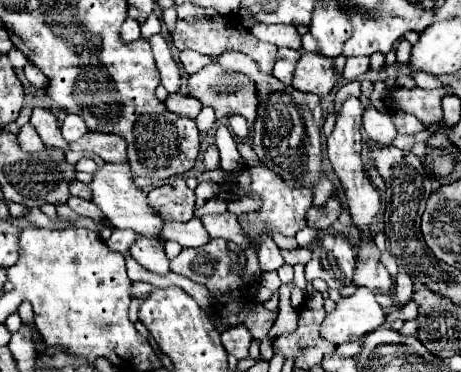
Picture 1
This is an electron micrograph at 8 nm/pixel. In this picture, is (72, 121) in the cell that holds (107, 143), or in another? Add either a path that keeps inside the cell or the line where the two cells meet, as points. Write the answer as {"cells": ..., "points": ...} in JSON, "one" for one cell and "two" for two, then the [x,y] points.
{"cells":"two","points":[[69,144],[72,144],[74,141],[77,141],[79,140],[79,138],[82,138],[88,131]]}

